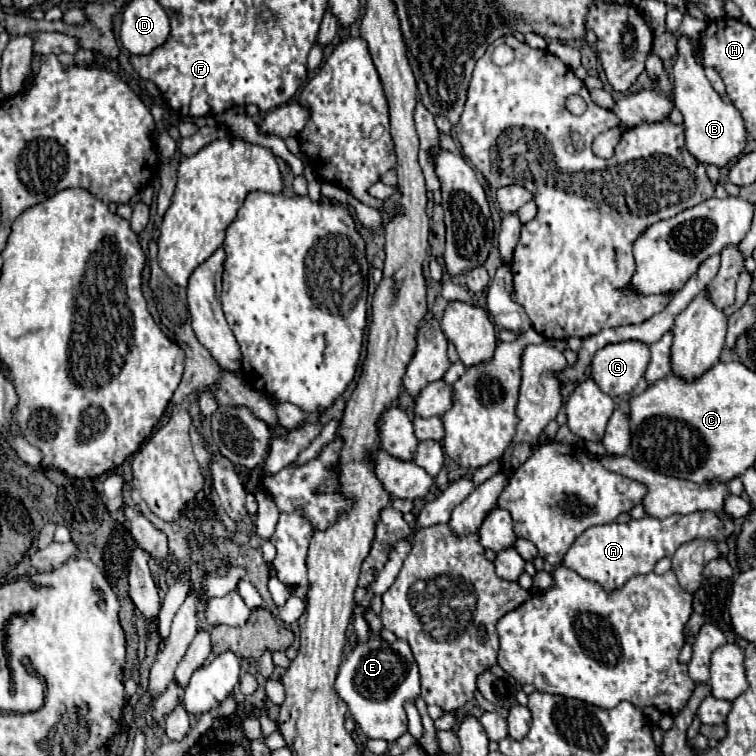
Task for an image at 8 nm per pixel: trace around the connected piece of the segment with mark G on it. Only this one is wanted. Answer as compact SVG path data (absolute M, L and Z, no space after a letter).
M619 342L601 348L591 360L591 378L611 398L629 394L649 364L649 352L639 342Z

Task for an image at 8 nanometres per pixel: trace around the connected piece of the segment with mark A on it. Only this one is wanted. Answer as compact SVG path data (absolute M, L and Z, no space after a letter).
M693 512L687 516L675 514L671 518L641 518L629 520L627 524L603 524L585 530L565 554L563 564L575 570L579 576L601 584L607 590L623 586L631 576L653 572L655 564L661 558L671 558L675 550L693 540L709 540L717 544L719 558L727 558L729 546L723 536L723 518L717 512Z

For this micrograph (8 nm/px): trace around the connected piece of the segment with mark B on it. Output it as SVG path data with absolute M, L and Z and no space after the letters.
M677 36L677 58L673 66L673 84L675 84L675 106L683 114L683 130L685 130L685 148L687 152L701 164L723 168L733 158L739 158L747 140L745 140L745 124L735 106L723 102L719 94L713 90L711 82L705 76L705 70L695 62L691 40L685 36Z

